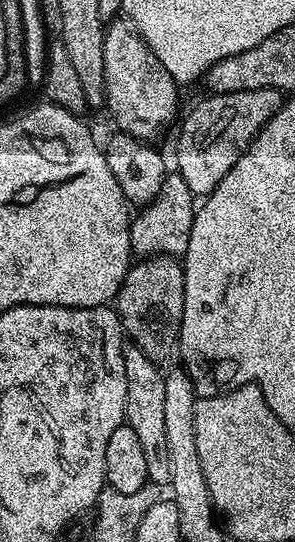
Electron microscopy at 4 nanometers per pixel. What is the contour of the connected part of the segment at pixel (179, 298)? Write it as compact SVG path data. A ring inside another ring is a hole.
M143 256L127 271L113 306L130 345L145 352L149 360L163 364L176 353L185 308L184 288L183 263L178 257Z

